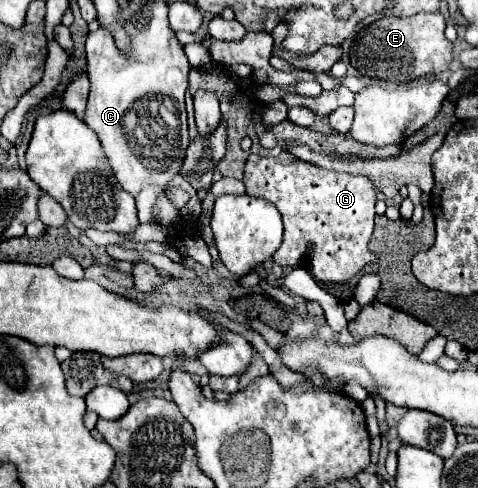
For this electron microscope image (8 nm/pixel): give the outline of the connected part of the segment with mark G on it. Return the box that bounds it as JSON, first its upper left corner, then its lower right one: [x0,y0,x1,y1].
[242,152,378,282]

